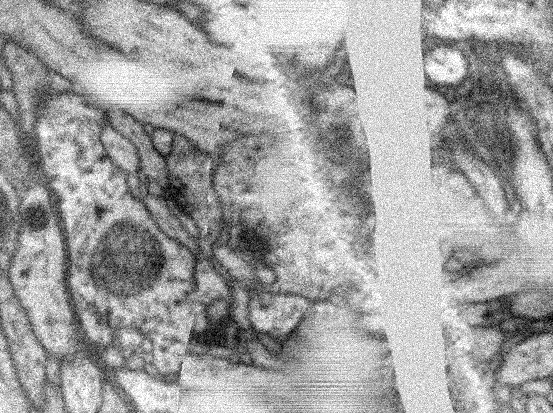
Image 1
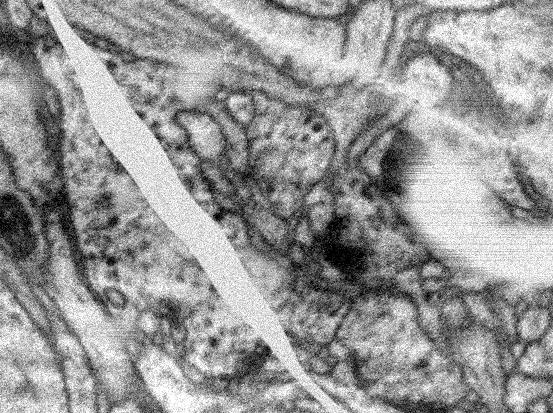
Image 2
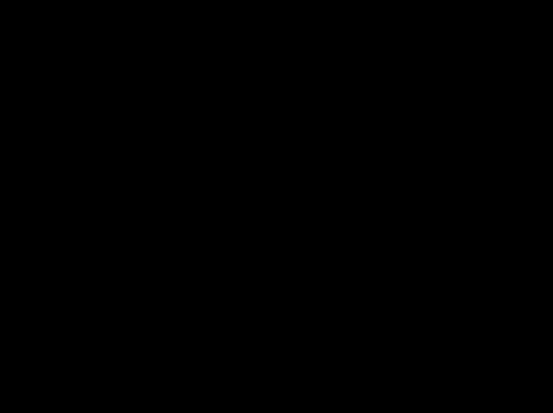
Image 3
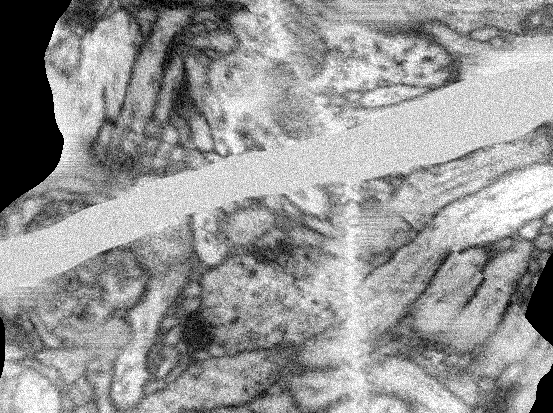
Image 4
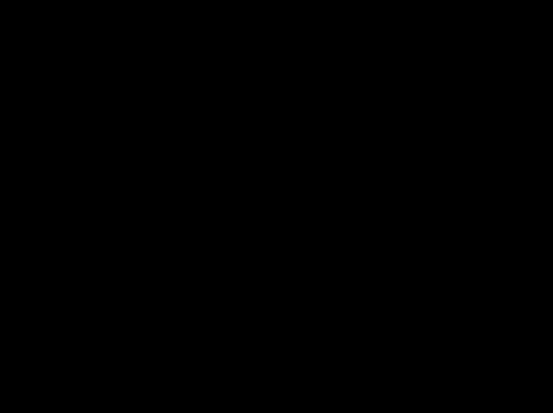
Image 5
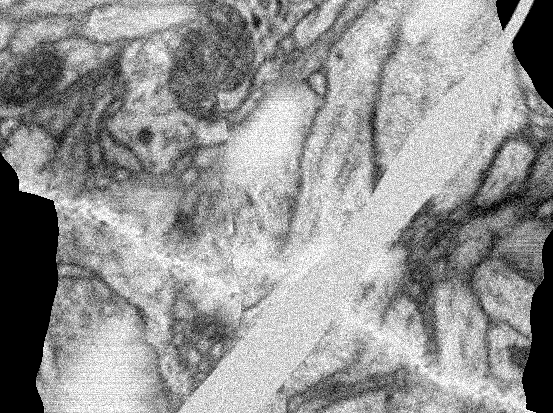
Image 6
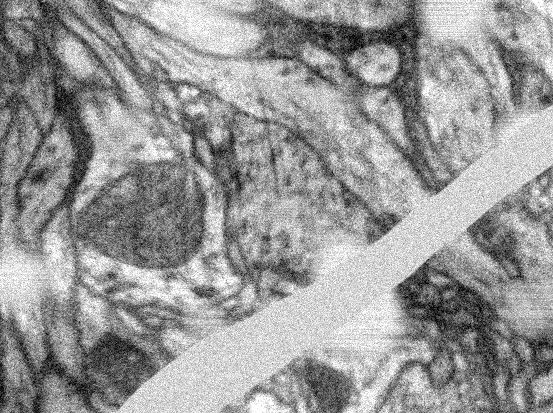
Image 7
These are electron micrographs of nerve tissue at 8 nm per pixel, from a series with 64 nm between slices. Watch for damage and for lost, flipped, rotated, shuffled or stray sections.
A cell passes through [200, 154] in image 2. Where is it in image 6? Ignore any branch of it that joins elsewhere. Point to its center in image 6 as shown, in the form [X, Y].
[315, 22]

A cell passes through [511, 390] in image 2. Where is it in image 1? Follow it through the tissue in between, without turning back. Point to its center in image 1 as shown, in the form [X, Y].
[538, 355]

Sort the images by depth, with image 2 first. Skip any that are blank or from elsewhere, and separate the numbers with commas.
2, 1, 4, 6, 7

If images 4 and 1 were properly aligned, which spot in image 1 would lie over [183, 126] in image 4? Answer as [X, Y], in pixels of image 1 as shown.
[216, 330]

